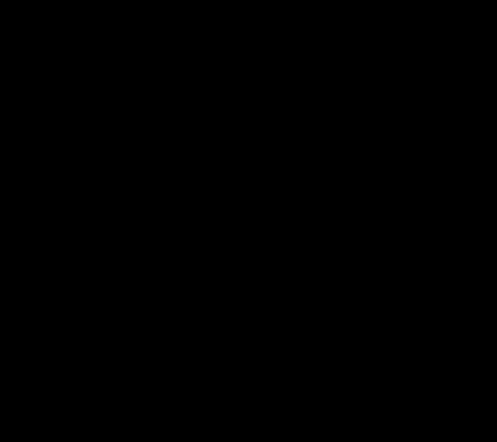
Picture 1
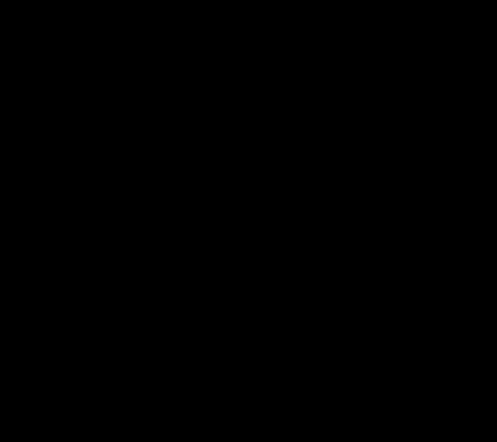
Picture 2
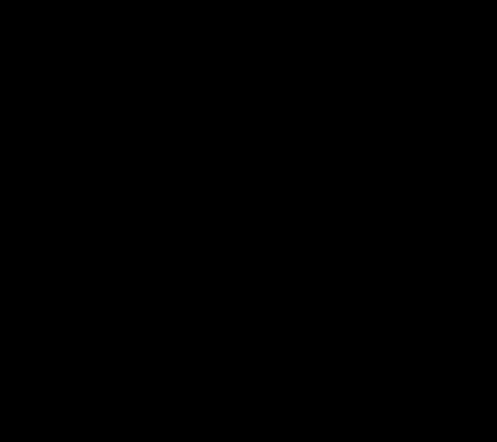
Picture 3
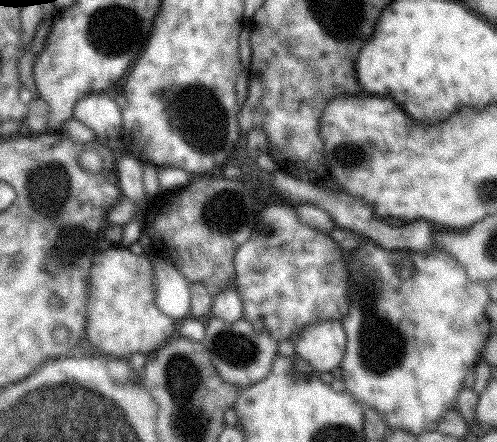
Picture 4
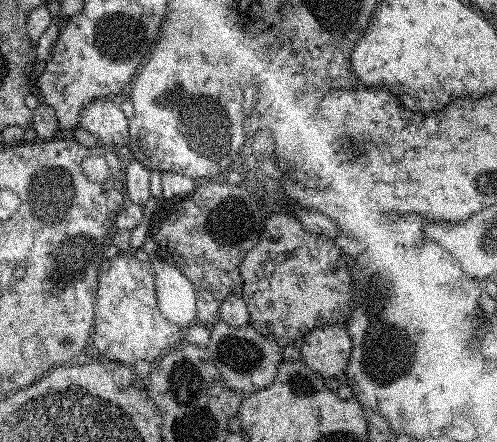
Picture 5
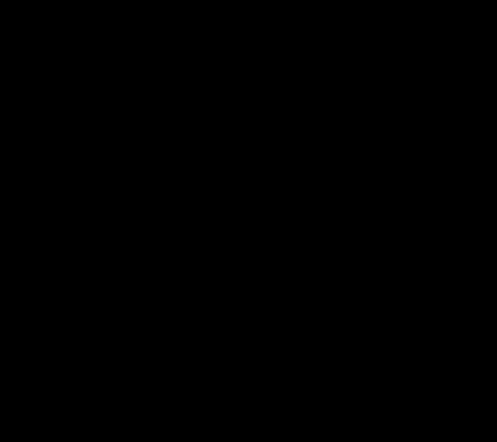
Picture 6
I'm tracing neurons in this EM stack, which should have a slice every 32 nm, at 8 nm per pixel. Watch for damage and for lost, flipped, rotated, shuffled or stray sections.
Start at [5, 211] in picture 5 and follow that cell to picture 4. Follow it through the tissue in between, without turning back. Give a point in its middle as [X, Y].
[0, 196]

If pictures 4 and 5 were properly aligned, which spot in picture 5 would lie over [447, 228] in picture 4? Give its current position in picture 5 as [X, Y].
[442, 221]

